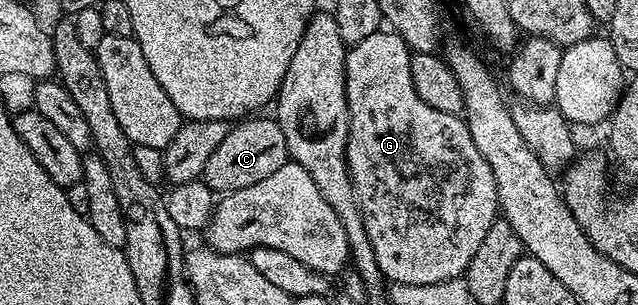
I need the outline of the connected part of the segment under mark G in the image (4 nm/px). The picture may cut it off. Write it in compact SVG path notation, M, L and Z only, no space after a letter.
M379 32L368 36L368 40L360 40L360 44L349 47L346 52L346 100L347 114L350 117L350 131L347 136L346 160L344 168L350 174L352 192L356 196L356 204L360 208L360 216L364 220L364 232L368 232L368 240L372 244L372 252L376 252L376 264L380 264L380 272L387 283L400 285L432 285L453 278L462 278L468 264L472 264L472 256L476 256L484 232L499 217L498 197L496 196L496 180L492 180L492 168L472 144L472 136L468 132L465 121L457 114L440 112L424 100L416 92L412 84L410 71L411 49L399 34L393 32Z

